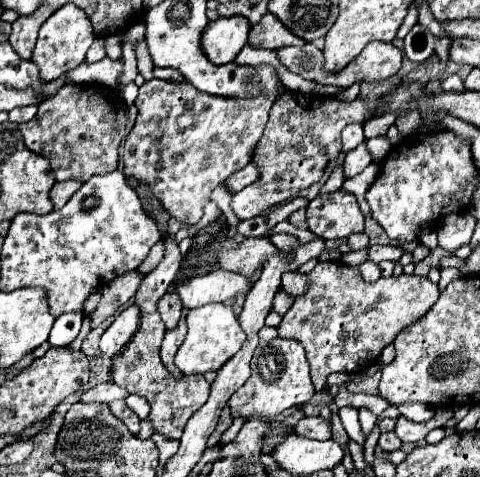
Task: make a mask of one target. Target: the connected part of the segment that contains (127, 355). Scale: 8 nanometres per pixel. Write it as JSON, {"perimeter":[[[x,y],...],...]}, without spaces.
{"perimeter":[[[166,236],[166,252],[162,262],[150,274],[146,274],[144,282],[140,284],[134,296],[134,304],[140,308],[140,328],[136,330],[132,340],[126,344],[126,348],[122,348],[122,352],[112,358],[112,368],[110,368],[112,382],[126,388],[130,394],[142,396],[150,404],[148,420],[154,426],[154,430],[172,440],[178,440],[182,436],[182,430],[188,418],[208,400],[208,394],[210,394],[210,384],[204,380],[204,376],[182,376],[182,380],[178,380],[170,376],[170,372],[160,362],[160,344],[162,344],[166,326],[160,320],[156,302],[174,282],[174,276],[180,268],[180,260],[182,260],[182,254],[178,250],[178,244],[174,242],[174,238]]]}

